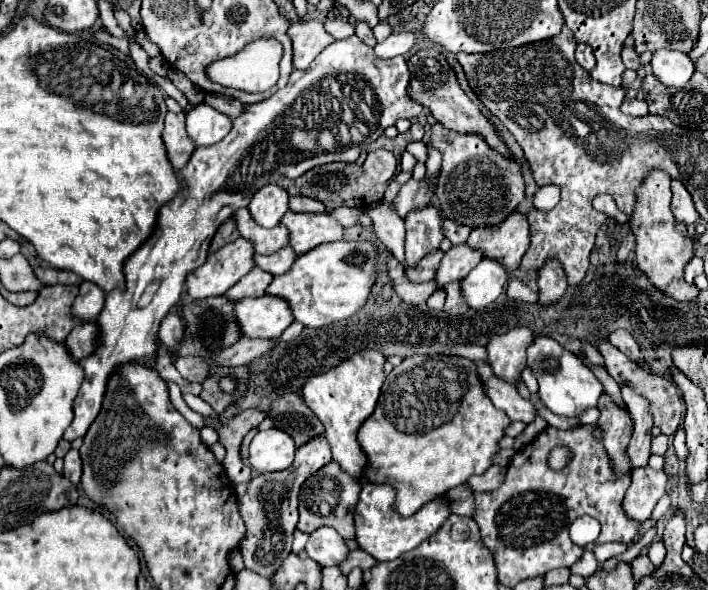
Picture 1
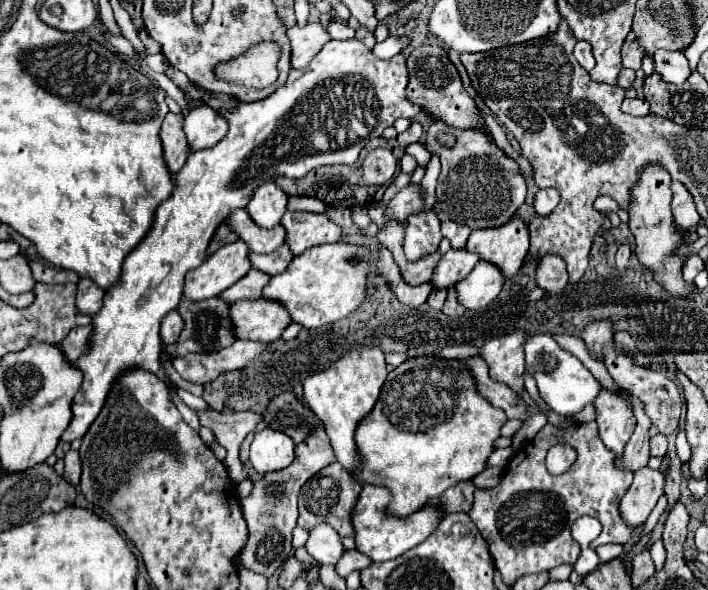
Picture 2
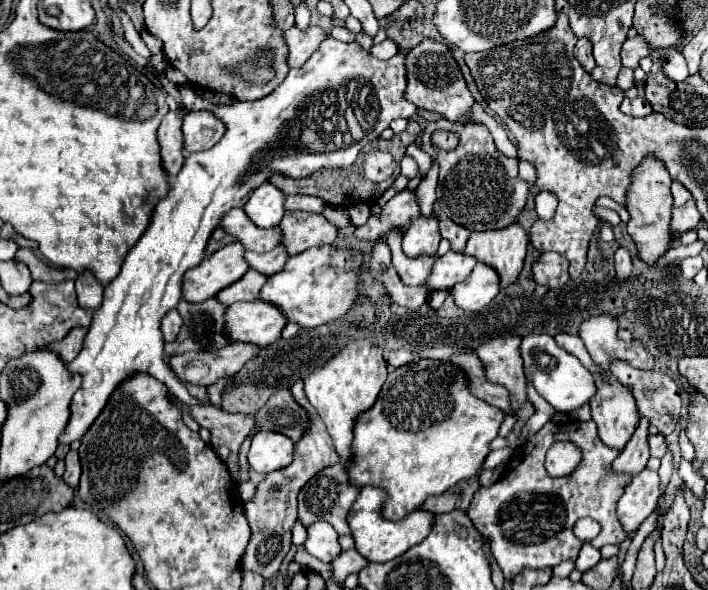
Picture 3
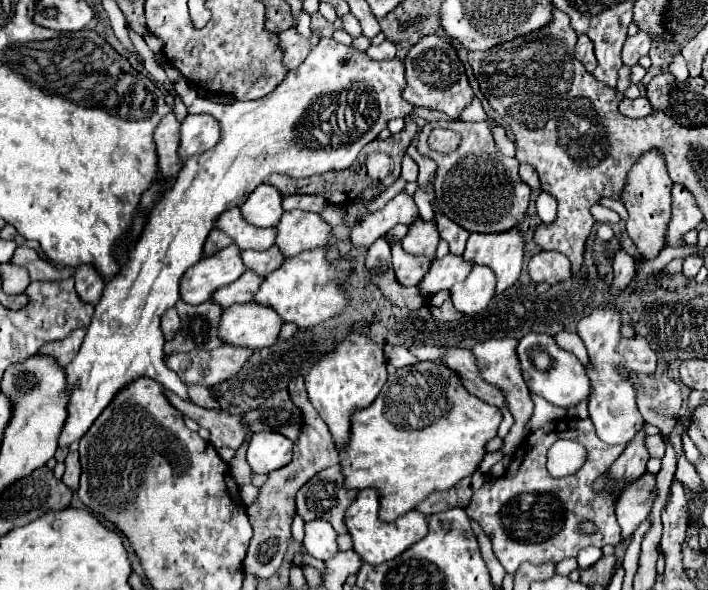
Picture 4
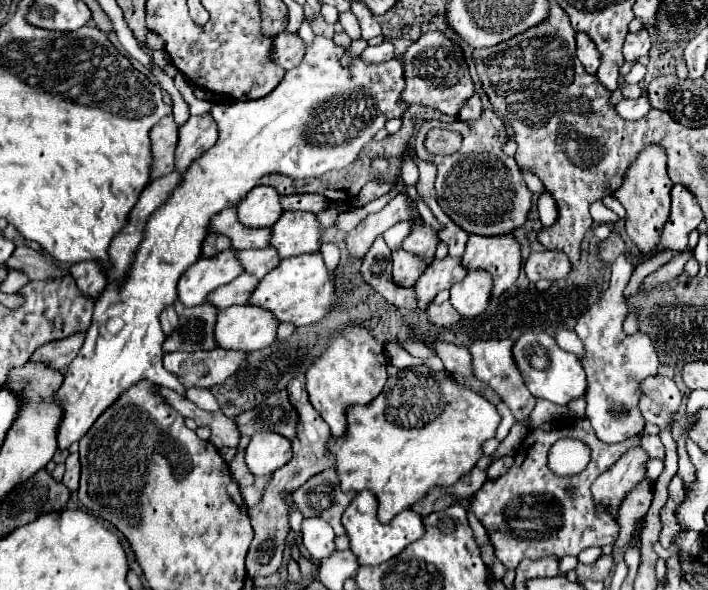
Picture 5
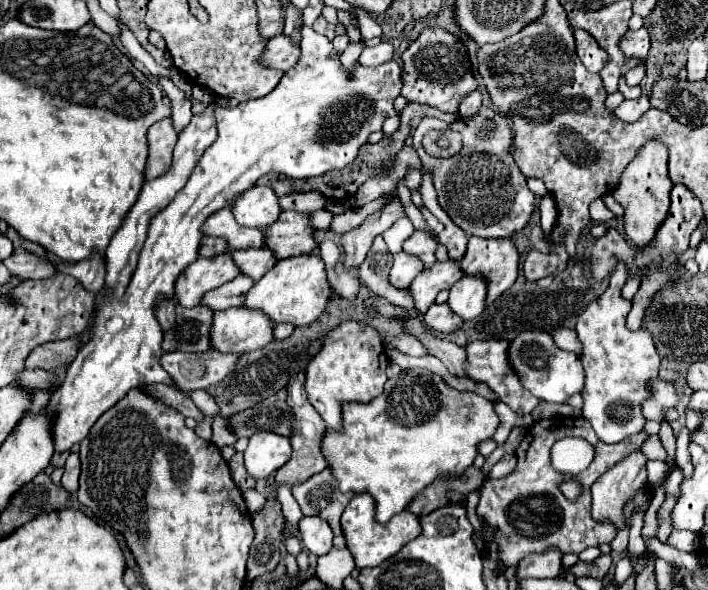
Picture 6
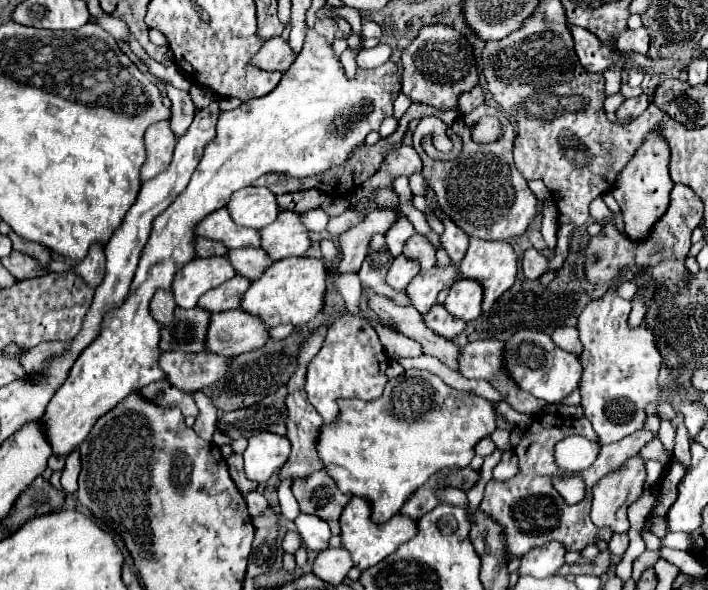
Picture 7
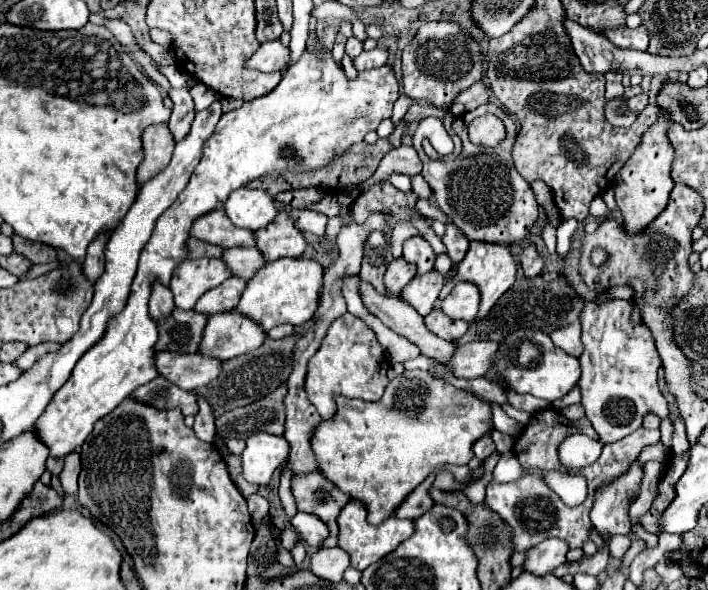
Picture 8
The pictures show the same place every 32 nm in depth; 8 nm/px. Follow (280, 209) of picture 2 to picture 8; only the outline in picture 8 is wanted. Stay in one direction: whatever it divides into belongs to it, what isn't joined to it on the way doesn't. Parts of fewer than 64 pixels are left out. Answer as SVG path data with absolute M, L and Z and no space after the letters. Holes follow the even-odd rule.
M238 188L236 192L232 192L224 202L224 212L234 226L248 230L268 226L278 214L272 196L266 196L264 190L250 188Z

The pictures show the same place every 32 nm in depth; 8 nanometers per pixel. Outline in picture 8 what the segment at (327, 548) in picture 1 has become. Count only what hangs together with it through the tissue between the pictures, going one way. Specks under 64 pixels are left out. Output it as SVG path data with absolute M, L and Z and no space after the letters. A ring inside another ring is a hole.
M296 512L290 522L292 522L294 530L300 534L300 538L306 540L306 544L310 544L310 546L320 548L320 542L328 536L326 524L320 524L320 520L316 520L316 516L312 516L312 514Z

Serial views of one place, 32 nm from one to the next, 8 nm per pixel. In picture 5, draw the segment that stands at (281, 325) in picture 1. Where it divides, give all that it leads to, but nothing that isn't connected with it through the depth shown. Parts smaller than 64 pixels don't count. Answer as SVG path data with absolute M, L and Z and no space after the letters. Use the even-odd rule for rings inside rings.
M230 306L216 316L216 344L224 350L260 350L276 340L278 320L272 320L264 308Z

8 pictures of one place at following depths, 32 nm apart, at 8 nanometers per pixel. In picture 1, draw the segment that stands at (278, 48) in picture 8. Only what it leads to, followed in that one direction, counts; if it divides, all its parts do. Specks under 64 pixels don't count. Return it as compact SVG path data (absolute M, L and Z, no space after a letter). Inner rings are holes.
M306 20L296 22L288 28L288 36L292 40L294 58L292 64L298 70L304 70L310 66L310 62L328 46L332 44L332 36L324 30L324 24L318 20Z

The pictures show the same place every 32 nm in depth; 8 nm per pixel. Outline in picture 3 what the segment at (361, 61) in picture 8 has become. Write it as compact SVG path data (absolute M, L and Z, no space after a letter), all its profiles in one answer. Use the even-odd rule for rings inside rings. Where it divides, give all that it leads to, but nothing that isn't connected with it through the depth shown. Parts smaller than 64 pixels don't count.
M386 38L382 44L374 44L368 52L370 52L374 58L378 58L378 60L390 60L392 56L398 54L398 46L396 46L396 42L392 42L390 38Z

